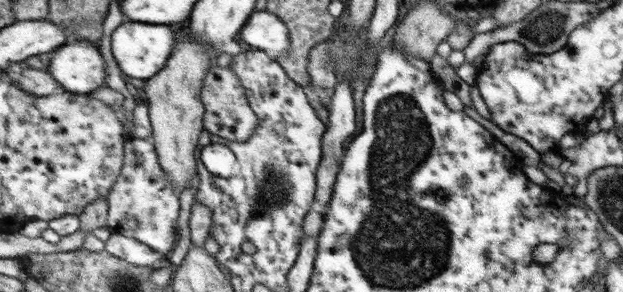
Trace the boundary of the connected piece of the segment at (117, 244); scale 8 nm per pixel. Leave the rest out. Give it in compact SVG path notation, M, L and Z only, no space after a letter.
M114 234L105 244L105 249L111 254L124 258L135 265L153 267L167 263L167 256L157 252L153 246L149 246L137 238Z

